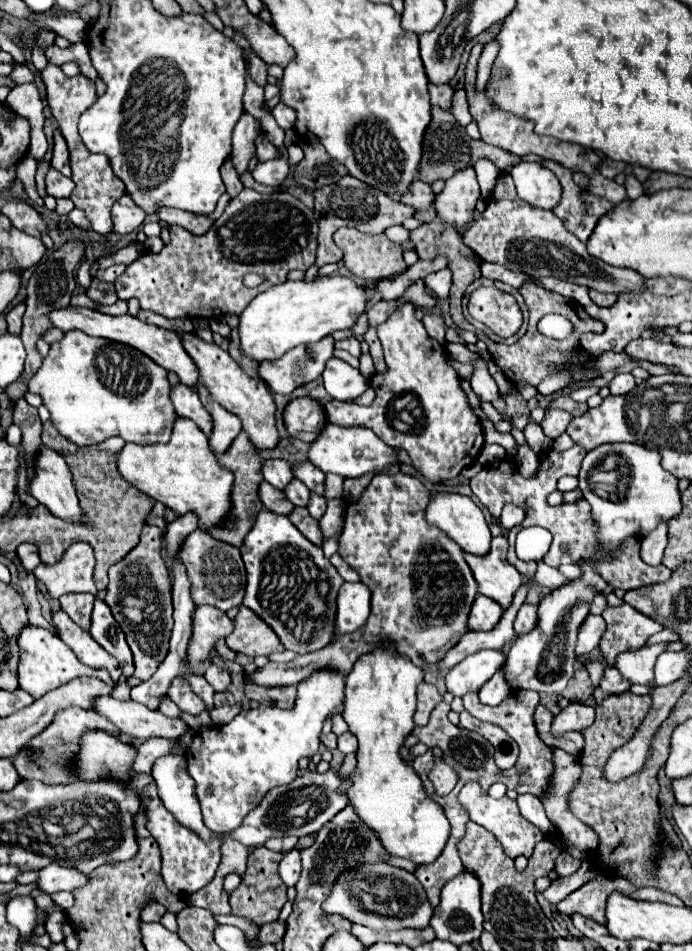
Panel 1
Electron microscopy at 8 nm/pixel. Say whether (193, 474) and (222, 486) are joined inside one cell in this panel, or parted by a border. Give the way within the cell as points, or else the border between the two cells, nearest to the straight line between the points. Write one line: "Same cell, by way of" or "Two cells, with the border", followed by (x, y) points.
Same cell, by way of (206, 486)

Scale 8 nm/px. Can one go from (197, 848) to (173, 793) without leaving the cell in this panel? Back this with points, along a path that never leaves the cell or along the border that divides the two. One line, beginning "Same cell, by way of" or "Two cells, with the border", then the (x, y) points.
Two cells, with the border (154, 781), (164, 806), (182, 826), (186, 826), (191, 831), (196, 832), (205, 841), (215, 839), (218, 835)

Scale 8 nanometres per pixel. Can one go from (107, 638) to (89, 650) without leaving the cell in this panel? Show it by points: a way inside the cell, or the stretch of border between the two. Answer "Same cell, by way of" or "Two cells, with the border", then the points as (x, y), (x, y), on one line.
Two cells, with the border (89, 631), (90, 636), (106, 652), (109, 652), (118, 660), (119, 667), (122, 667), (123, 675)

